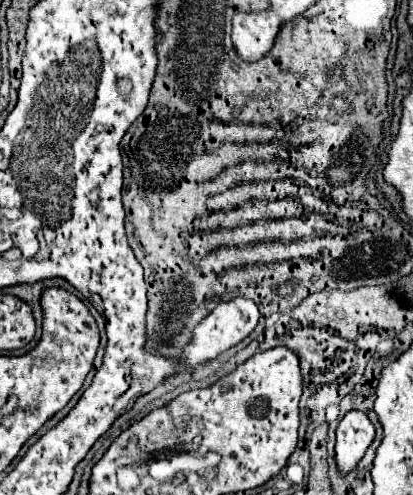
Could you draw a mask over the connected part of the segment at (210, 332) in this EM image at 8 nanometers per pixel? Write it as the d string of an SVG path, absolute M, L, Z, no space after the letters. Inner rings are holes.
M233 298L229 302L221 302L197 328L193 334L191 344L185 348L183 358L189 366L197 366L199 362L207 362L211 358L217 358L223 350L239 344L245 336L249 336L253 332L253 328L257 326L259 320L259 308L253 300L249 298Z

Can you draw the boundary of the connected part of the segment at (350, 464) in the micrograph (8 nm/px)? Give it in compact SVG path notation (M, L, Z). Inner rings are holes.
M349 410L337 426L335 454L339 472L343 474L351 472L365 454L367 446L373 442L373 438L375 438L375 426L369 420L369 416L361 410Z

